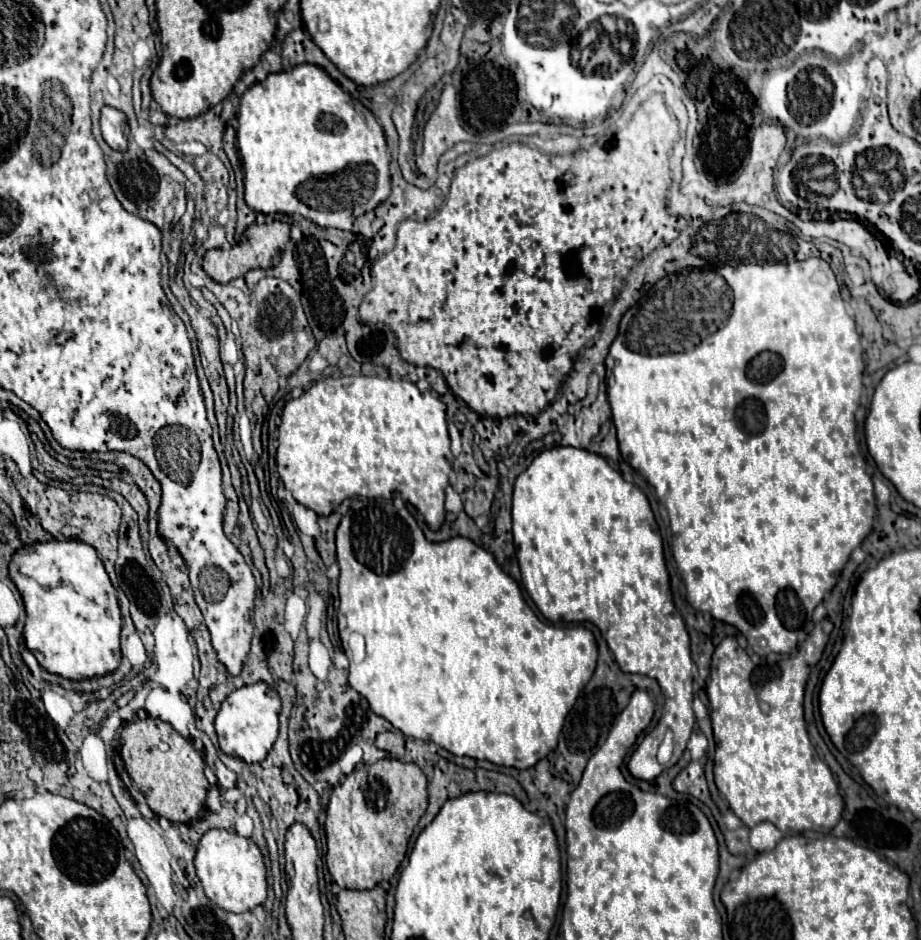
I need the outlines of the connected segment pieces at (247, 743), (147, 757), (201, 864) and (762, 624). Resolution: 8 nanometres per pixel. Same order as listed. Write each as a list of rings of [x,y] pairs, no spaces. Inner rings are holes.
[[[258,681],[234,689],[222,701],[222,707],[216,715],[216,733],[220,749],[226,755],[244,759],[246,763],[262,761],[278,737],[278,711],[280,711],[280,697],[272,685]]]
[[[140,719],[128,723],[120,735],[120,755],[130,775],[128,791],[136,801],[144,801],[156,815],[172,823],[186,823],[200,817],[210,783],[204,775],[204,759],[188,739],[178,735],[168,723]],[[166,745],[166,749],[162,749]]]
[[[212,829],[200,839],[194,863],[206,897],[220,909],[230,913],[244,913],[266,901],[266,865],[260,849],[252,839],[224,829]]]
[[[806,259],[792,263],[742,263],[737,266],[723,266],[718,272],[726,279],[726,283],[712,269],[684,269],[660,279],[634,307],[626,311],[620,323],[620,333],[606,357],[608,401],[612,407],[612,419],[618,431],[618,443],[624,461],[630,463],[654,485],[658,499],[668,509],[670,529],[674,535],[672,553],[678,565],[678,573],[686,583],[688,603],[698,611],[710,613],[714,619],[738,627],[748,639],[748,645],[758,655],[792,653],[798,647],[802,629],[812,619],[814,607],[824,599],[826,591],[836,585],[836,579],[850,559],[852,549],[862,543],[862,539],[872,531],[874,525],[876,497],[872,479],[866,473],[866,461],[862,459],[856,443],[854,419],[862,395],[864,351],[860,345],[860,335],[856,333],[856,323],[848,315],[846,303],[840,297],[836,275],[826,261]]]

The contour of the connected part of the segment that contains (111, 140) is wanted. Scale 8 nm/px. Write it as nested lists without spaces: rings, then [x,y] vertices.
[[[104,107],[102,109],[102,117],[100,117],[100,125],[102,125],[102,135],[104,141],[116,149],[116,151],[128,151],[128,119],[122,111],[114,109],[114,107]]]

